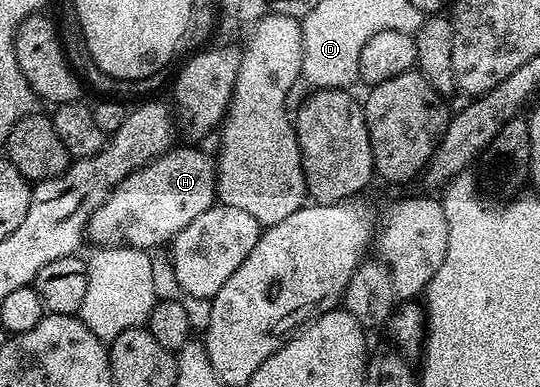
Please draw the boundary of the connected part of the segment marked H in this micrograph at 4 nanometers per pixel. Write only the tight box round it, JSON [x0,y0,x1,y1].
[86,145,218,251]

